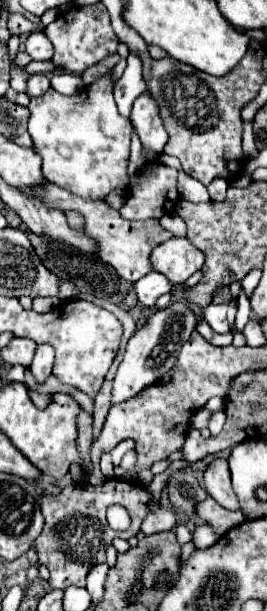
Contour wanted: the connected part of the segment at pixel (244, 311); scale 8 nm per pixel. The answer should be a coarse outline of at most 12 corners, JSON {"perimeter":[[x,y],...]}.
{"perimeter":[[245,294],[239,296],[235,332],[243,332],[249,322],[251,306]]}

